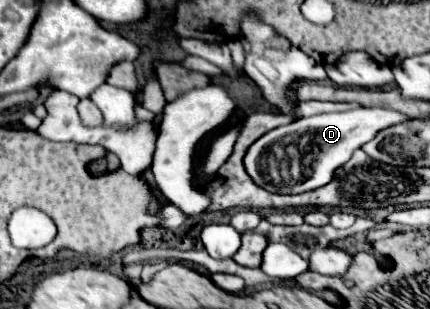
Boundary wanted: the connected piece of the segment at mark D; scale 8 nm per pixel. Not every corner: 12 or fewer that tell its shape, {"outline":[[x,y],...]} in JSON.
{"outline":[[388,108],[298,118],[244,158],[274,194],[328,184],[376,132],[412,120]]}

